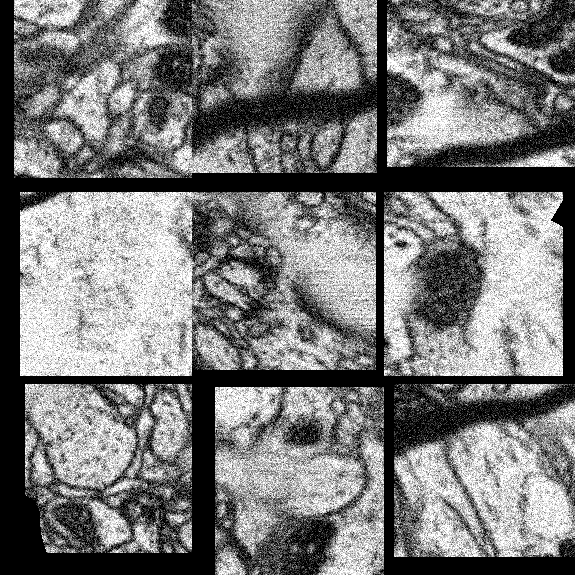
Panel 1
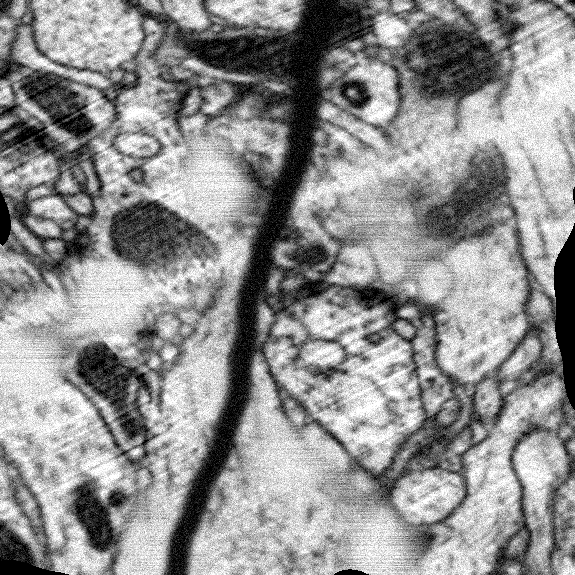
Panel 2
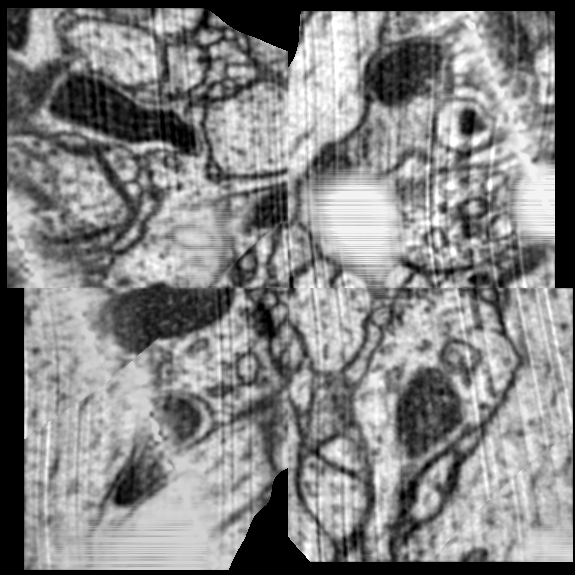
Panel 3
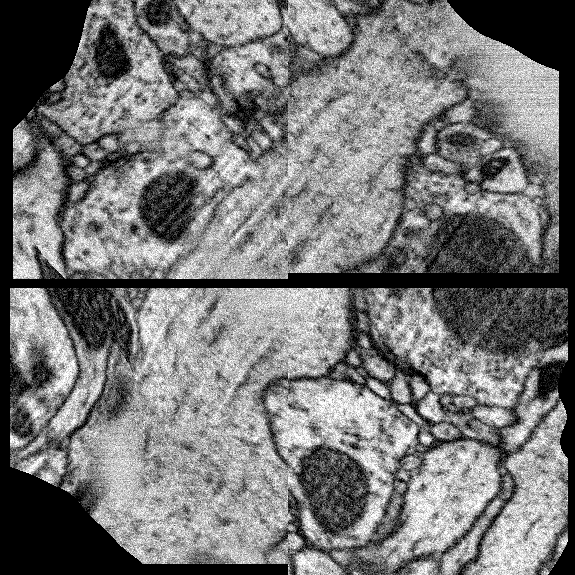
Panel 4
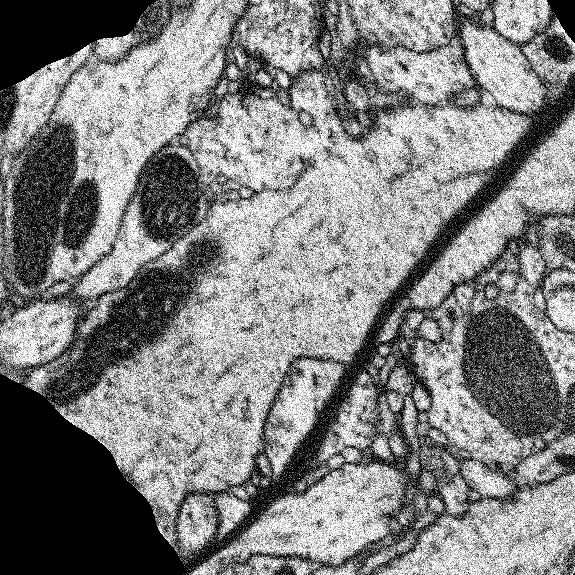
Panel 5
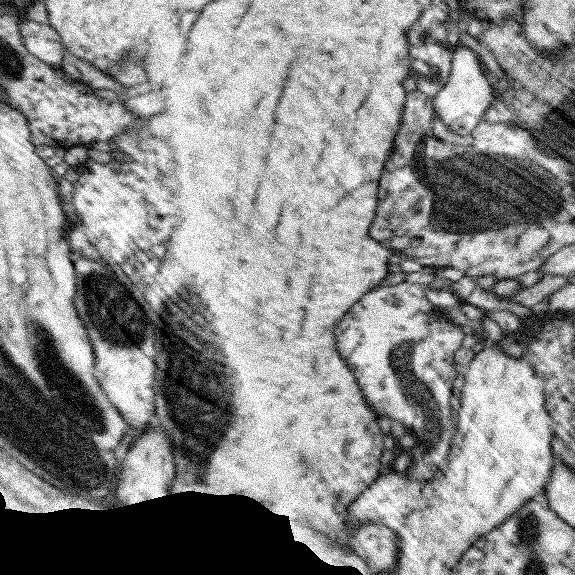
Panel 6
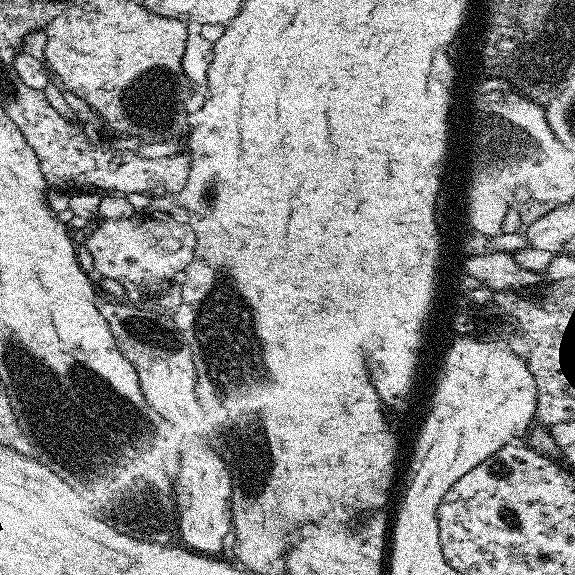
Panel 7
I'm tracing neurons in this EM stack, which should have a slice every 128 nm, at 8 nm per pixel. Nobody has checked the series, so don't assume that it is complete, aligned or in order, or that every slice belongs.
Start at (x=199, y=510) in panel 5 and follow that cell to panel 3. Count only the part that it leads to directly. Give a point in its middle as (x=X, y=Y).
(x=429, y=495)

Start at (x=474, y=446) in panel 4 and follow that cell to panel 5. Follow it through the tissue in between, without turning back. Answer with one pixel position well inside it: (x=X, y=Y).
(x=344, y=509)

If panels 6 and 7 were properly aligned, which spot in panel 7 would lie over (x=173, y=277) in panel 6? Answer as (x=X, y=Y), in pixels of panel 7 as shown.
(x=201, y=303)

